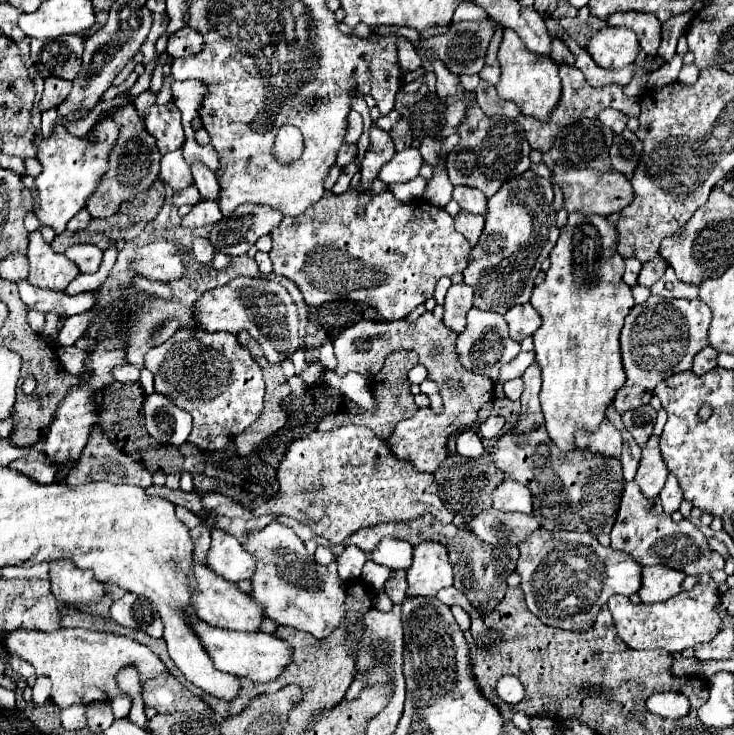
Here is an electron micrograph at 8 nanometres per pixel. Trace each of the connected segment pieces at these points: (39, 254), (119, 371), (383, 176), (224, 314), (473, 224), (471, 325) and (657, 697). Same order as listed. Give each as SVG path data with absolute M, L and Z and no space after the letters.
M35 230L29 234L29 282L39 288L65 290L67 284L79 274L77 266L69 262L63 254L55 254L51 246L43 240L41 232Z
M129 363L113 369L112 374L118 382L123 384L133 384L140 379L139 370Z
M417 148L403 150L401 154L395 154L385 166L379 170L379 180L385 184L395 184L395 182L407 182L419 174L419 168L423 164L423 158Z
M233 278L229 284L205 292L195 302L195 316L207 332L231 332L239 334L247 330L261 346L261 352L269 362L281 362L287 354L301 349L299 339L299 318L297 306L293 304L289 292L271 280L261 278Z
M461 210L457 216L455 216L455 228L469 240L471 246L477 244L479 240L479 234L483 230L483 224L485 224L485 218L481 214L469 214L465 210Z
M471 308L467 312L467 326L457 336L457 356L465 370L469 370L473 374L485 374L487 378L491 378L497 384L499 368L503 364L511 362L519 352L521 352L521 346L519 346L519 342L509 338L507 322L501 314L495 314L489 310L479 310L479 308Z
M677 692L653 694L647 700L647 708L653 714L665 716L665 718L681 718L689 712L689 700L683 694L677 694Z

